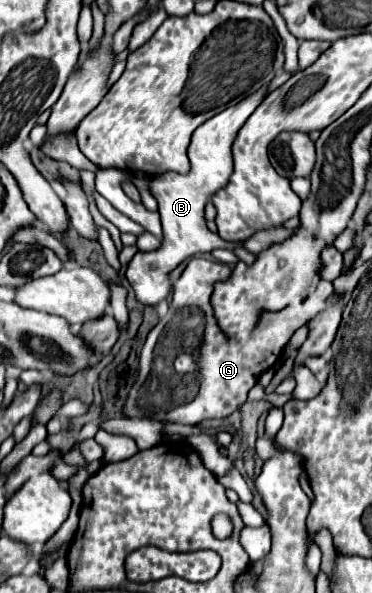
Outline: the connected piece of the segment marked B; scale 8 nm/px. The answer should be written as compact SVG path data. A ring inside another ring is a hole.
M257 91L255 95L251 95L251 99L245 99L243 103L239 103L239 107L229 107L227 111L215 115L213 119L209 119L207 123L203 123L201 127L195 129L193 139L191 139L191 147L189 147L191 171L187 175L167 171L167 173L153 179L151 189L159 201L159 214L163 230L161 247L151 253L139 251L127 269L129 285L133 287L135 297L141 305L159 305L161 301L165 301L171 293L171 283L169 283L171 271L177 269L189 257L199 255L199 253L209 253L219 247L223 247L223 249L229 247L233 250L240 244L242 245L240 242L227 243L217 233L209 231L207 221L205 221L205 205L219 189L223 189L229 183L229 177L233 173L231 145L235 141L239 127L259 107L263 97L265 97L265 93Z

